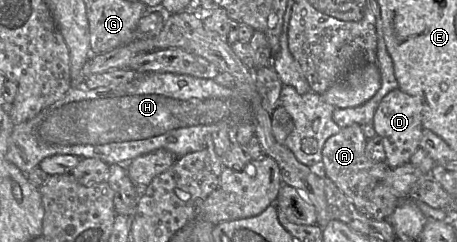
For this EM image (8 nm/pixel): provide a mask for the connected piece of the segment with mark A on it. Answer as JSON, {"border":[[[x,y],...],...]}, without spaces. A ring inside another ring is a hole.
{"border":[[[357,123],[341,128],[324,143],[321,169],[361,213],[375,220],[387,220],[400,202],[386,185],[388,171],[393,168],[386,162],[375,162],[366,155],[367,140],[361,125]]]}

